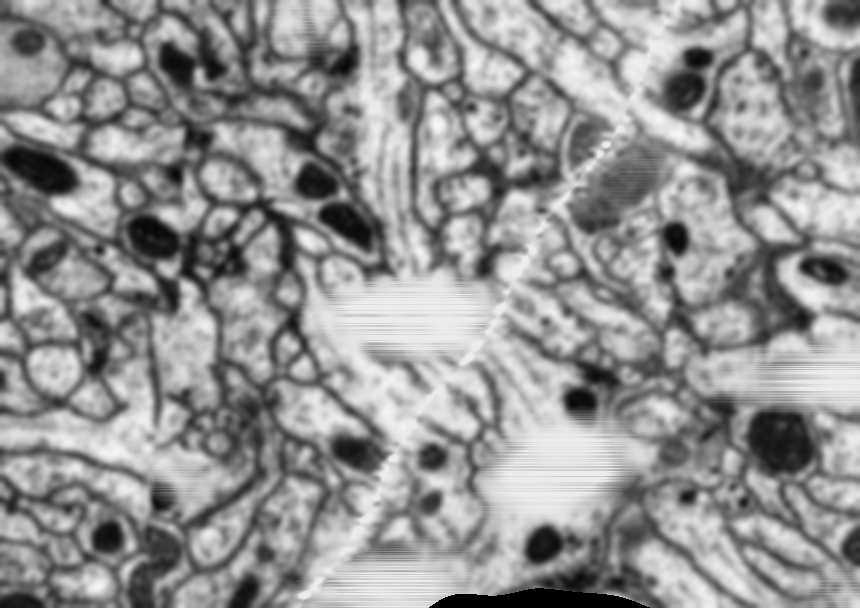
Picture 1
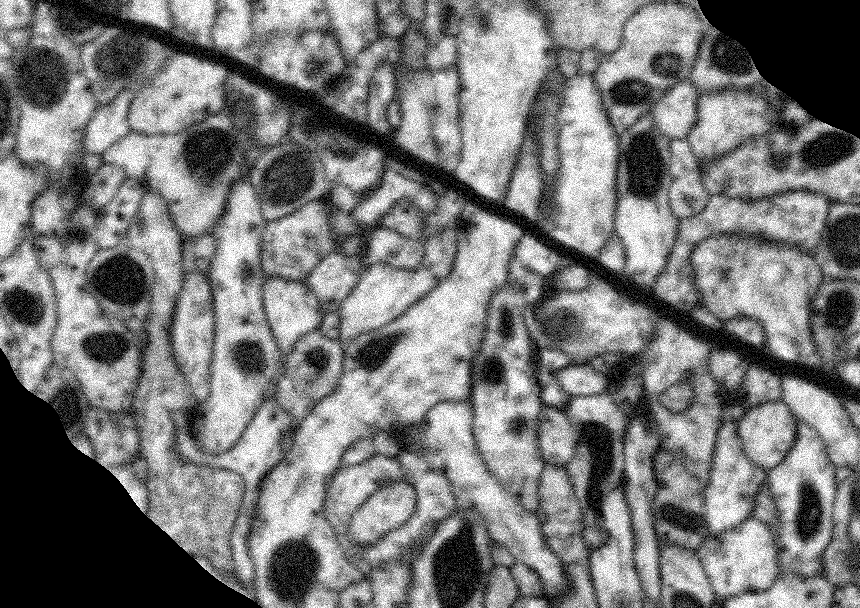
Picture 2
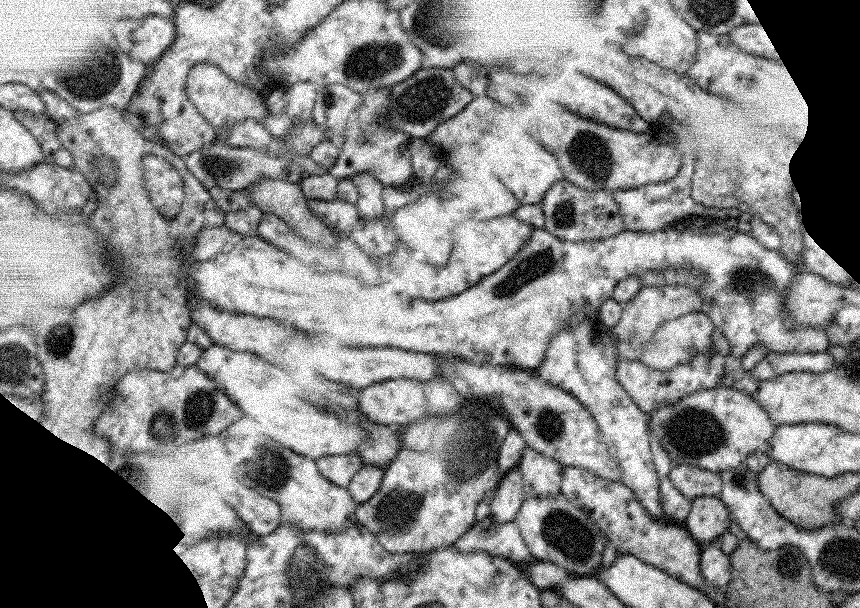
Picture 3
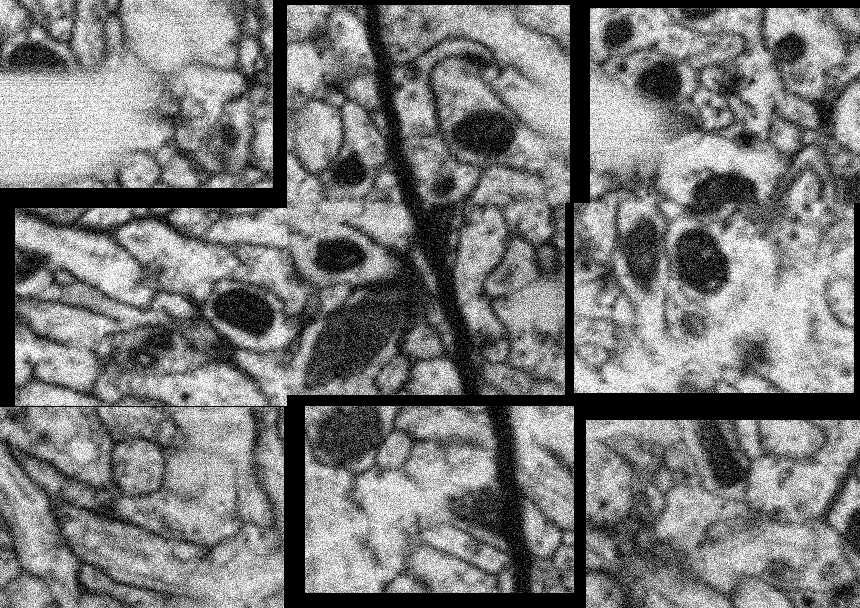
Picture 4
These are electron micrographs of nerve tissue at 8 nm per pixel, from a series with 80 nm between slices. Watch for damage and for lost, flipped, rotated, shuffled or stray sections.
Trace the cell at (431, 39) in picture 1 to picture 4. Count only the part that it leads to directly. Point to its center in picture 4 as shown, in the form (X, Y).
(425, 162)

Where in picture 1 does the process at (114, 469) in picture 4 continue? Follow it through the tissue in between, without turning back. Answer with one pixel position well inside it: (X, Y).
(55, 372)

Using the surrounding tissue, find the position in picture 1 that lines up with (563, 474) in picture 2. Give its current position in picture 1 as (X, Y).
(190, 172)

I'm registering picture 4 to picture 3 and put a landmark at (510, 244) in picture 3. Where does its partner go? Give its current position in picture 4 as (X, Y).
(475, 216)

